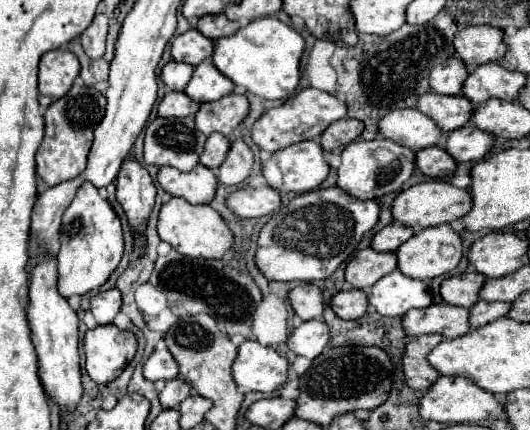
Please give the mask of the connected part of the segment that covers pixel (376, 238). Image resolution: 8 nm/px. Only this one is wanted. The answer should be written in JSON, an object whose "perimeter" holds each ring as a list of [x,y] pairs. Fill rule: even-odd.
{"perimeter":[[[391,223],[377,231],[371,239],[371,247],[375,251],[395,251],[401,243],[405,243],[413,235],[411,227],[403,227],[401,223]]]}

